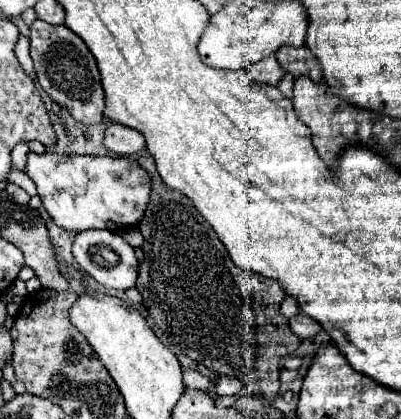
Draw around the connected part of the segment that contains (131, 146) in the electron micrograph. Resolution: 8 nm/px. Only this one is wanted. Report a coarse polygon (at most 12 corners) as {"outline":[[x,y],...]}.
{"outline":[[109,122],[103,144],[117,156],[141,152],[137,130]]}

